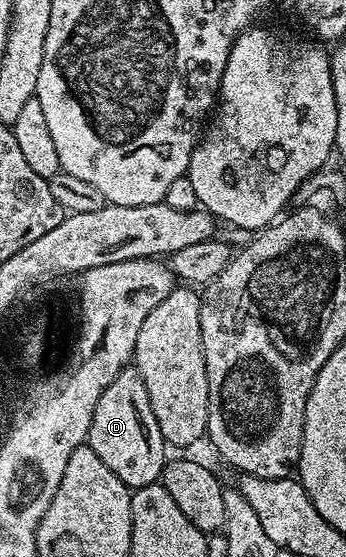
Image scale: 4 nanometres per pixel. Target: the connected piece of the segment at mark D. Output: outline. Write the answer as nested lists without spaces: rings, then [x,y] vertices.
[[[133,364],[126,366],[104,388],[104,396],[96,404],[96,412],[92,412],[92,424],[86,442],[116,472],[116,476],[126,486],[153,486],[162,477],[162,470],[168,461],[168,447],[160,432],[160,424],[156,424],[156,416],[150,413],[148,388],[144,388],[144,380]]]

